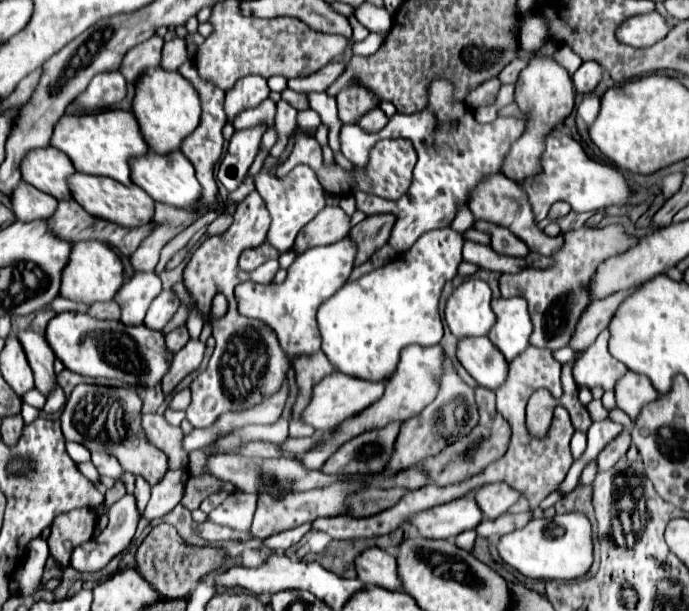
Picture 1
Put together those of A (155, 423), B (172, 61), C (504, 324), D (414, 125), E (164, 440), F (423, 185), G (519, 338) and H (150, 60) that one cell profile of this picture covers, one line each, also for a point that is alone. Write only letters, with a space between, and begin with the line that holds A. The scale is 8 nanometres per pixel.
A E
B
C G
D F
H

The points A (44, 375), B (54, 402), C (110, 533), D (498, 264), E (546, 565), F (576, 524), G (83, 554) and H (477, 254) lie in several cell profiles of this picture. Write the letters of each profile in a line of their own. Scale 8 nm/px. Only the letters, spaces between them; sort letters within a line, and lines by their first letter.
A
B
C G
D H
E F

